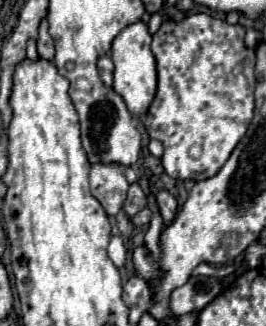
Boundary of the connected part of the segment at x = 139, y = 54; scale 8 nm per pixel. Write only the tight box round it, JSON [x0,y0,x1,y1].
[112,21,156,117]

